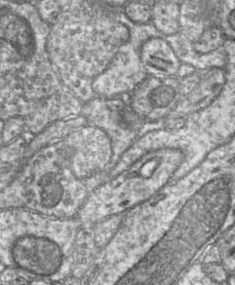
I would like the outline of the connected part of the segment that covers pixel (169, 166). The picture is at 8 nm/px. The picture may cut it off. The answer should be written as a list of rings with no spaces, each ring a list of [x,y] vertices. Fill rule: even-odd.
[[[165,148],[145,154],[127,170],[96,188],[79,208],[76,218],[79,219],[81,226],[93,227],[97,222],[111,215],[124,214],[132,207],[148,200],[159,189],[169,183],[171,175],[181,164],[182,160],[183,153],[178,149]],[[151,159],[157,159],[158,165],[149,177],[144,178],[141,175],[141,169]]]

